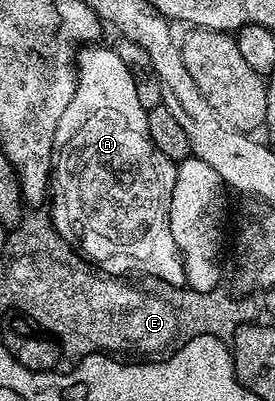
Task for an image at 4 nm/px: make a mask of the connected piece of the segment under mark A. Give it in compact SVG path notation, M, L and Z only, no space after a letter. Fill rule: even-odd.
M99 43L88 44L80 48L77 53L76 90L73 93L73 99L69 102L69 107L66 107L65 113L58 120L56 133L53 135L49 203L56 208L50 213L58 218L59 228L63 229L68 236L72 233L80 235L87 246L87 252L91 253L95 260L102 261L107 269L144 269L150 275L165 277L168 281L182 281L182 277L186 274L185 267L177 251L177 243L173 241L173 231L169 231L169 203L173 199L173 183L177 179L176 162L161 155L161 151L157 151L157 147L151 142L151 136L147 134L147 109L141 107L141 99L137 99L137 83L129 67L121 59L121 55L115 53L114 48L102 49L101 46L102 44Z

